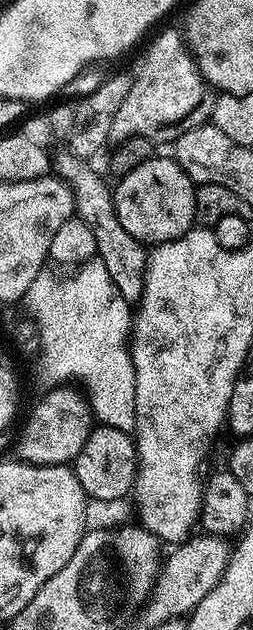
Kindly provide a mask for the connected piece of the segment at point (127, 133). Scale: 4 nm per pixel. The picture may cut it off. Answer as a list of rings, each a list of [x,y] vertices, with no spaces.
[[[164,30],[149,44],[140,67],[134,70],[130,93],[110,124],[109,143],[119,144],[131,138],[148,138],[153,144],[175,143],[182,132],[205,125],[211,119],[213,101],[213,91],[200,77],[181,31]]]

